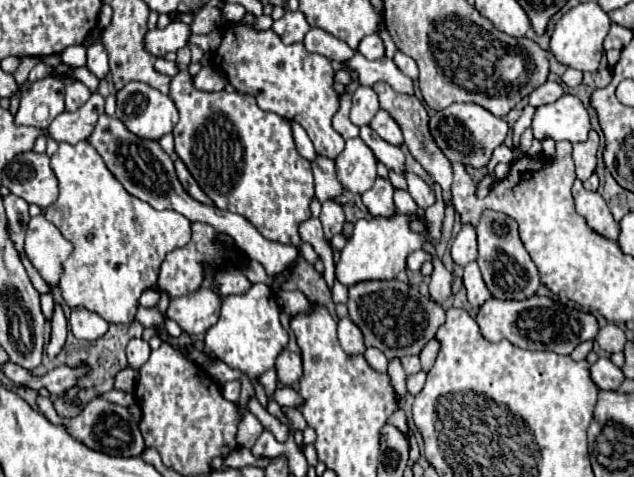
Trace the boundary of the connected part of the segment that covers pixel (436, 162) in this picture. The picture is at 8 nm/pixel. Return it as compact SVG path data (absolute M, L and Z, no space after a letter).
M374 84L372 86L380 98L380 108L388 110L390 116L398 122L398 126L402 128L404 132L404 140L406 140L406 146L410 150L410 154L422 164L422 168L442 186L442 192L444 192L444 200L450 200L450 184L452 184L452 168L450 168L450 160L442 154L442 150L434 144L430 132L428 132L428 114L426 114L426 108L424 104L416 98L416 96L406 96L402 92L394 92L390 88L390 84Z

